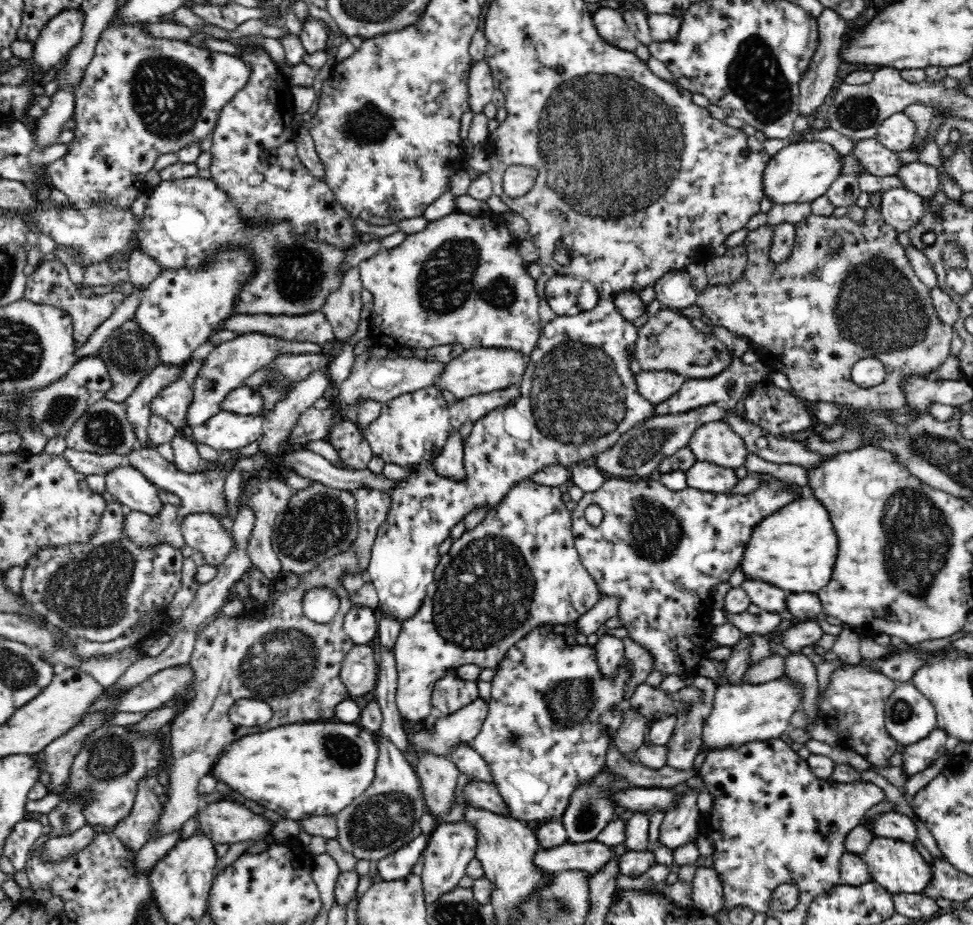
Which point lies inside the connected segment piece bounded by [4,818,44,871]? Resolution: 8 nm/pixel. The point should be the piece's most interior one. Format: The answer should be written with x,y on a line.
23,835

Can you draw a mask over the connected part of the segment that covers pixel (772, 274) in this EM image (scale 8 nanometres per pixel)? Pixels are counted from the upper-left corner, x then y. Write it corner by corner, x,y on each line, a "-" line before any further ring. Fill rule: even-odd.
871,204
865,208
866,216
864,222
856,224
846,215
841,217
818,216
810,214
802,222
794,224
796,229
796,240
790,256
784,262
772,262
769,257
769,250
772,244
773,225
766,223
748,232
746,238
741,243
747,252
747,265
740,280
729,285
708,285
696,298
695,304
700,307
701,312
712,321
712,325
724,327
731,333
739,337
747,338
751,346
758,351
759,361
770,371
782,372
788,376
792,393
804,402
836,402
842,406
850,406
853,409
866,409
871,411
903,411
907,404
907,399
903,388
909,376
935,375
938,368
947,360
951,354
952,342
956,333
952,325
945,324
938,319
938,314
934,308
930,288
928,288
911,269
908,262
905,248
896,238
897,231
888,224
880,209
874,209
-
864,358
876,358
880,360
886,368
885,380
873,388
861,388
857,386
851,378
851,371
856,362

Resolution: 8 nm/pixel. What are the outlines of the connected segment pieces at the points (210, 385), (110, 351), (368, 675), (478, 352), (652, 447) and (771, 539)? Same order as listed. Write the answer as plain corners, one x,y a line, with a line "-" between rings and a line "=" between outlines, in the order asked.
259,332
238,335
230,342
215,347
206,359
205,366
198,373
194,388
194,400
188,408
184,429
189,432
195,426
206,422
211,416
221,411
222,402
232,390
244,384
244,380
252,376
260,368
270,365
276,358
283,355
322,354
322,346
312,342
289,342
276,336
265,336
=
134,318
126,321
123,326
114,331
111,337
102,344
98,354
102,356
113,381
112,389
106,394
105,399
116,403
124,403
126,398
136,390
136,386
144,380
143,376
160,365
158,349
151,349
149,341
144,337
144,333
140,331
140,327
138,327
=
359,644
354,645
344,656
340,666
340,678
350,691
351,698
362,696
377,684
378,661
374,645
=
472,348
467,349
461,356
446,363
444,372
437,381
439,390
450,391
458,400
470,396
480,396
488,392
502,391
506,388
519,387
524,371
527,368
529,356
525,357
518,350
510,348
=
716,403
678,414
652,416
643,424
633,426
628,432
621,434
614,446
596,456
596,467
611,478
633,478
655,474
662,460
675,454
681,448
688,447
688,442
698,426
714,420
722,421
726,412
728,408
724,404
=
814,496
794,499
766,516
750,536
740,560
744,579
762,579
788,593
816,593
832,578
838,539
828,509

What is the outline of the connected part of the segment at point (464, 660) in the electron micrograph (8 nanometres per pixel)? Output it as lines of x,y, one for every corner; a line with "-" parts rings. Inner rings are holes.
522,479
517,482
510,490
504,495
502,501
496,507
490,507
486,512
485,519
473,529
466,530
463,534
455,540
448,553
439,558
438,564
435,567
434,578
432,583
427,588
426,599
420,607
420,610
406,622
402,622
398,640
393,648
393,655
395,656
395,663
397,666
397,689
395,692
395,703
404,721
408,731
416,730
418,726
425,723
426,718
430,716
432,710
431,698
434,690
434,684
446,676
446,672
450,668
458,668
463,664
475,664
480,668
492,668
496,670
504,655
508,652
510,647
518,642
523,636
526,636
535,626
543,625
544,623
554,623
559,627
563,627
571,622
575,622
586,614
590,608
601,600
601,592
598,589
598,583
592,579
590,573
583,566
580,561
580,555
576,550
574,544
574,535
572,532
572,511
566,508
566,504
562,501
562,492
555,486
542,486
536,484
532,479

